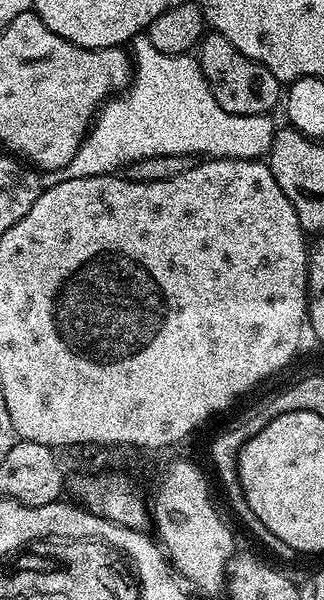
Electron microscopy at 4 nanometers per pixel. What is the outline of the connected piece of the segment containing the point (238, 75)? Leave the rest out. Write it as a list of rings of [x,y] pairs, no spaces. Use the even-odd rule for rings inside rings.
[[[212,30],[206,31],[201,38],[200,52],[199,63],[211,86],[211,94],[215,94],[215,102],[219,102],[219,106],[223,106],[227,114],[268,116],[274,111],[272,108],[277,103],[282,103],[282,81],[277,80],[275,74],[267,70],[267,66],[247,58],[247,54],[239,54],[239,50],[235,50],[235,46],[231,46],[231,42],[223,38],[223,34]]]

